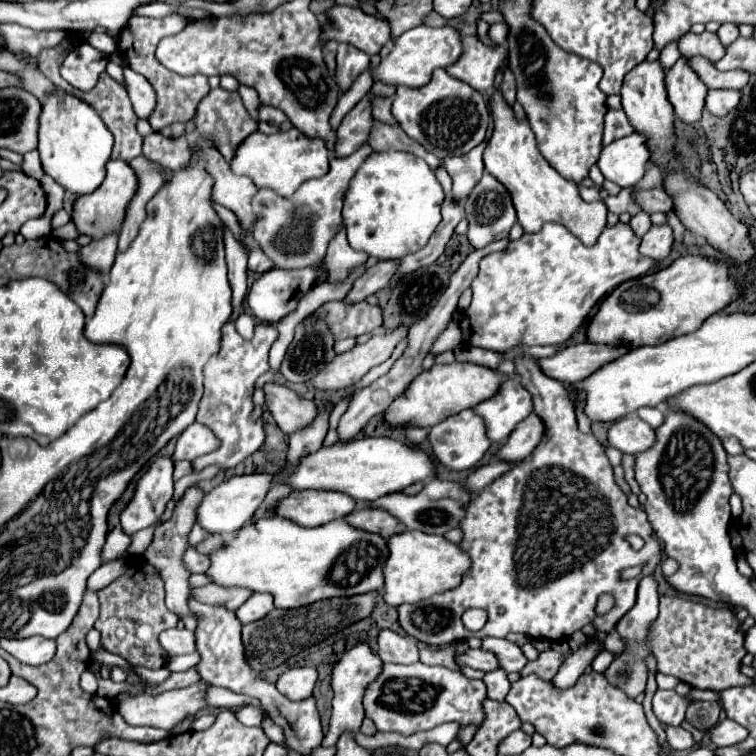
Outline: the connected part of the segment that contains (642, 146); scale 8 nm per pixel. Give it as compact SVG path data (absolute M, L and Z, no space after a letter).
M632 133L606 145L598 167L608 181L618 183L620 187L634 187L644 177L648 159L646 139L640 133Z

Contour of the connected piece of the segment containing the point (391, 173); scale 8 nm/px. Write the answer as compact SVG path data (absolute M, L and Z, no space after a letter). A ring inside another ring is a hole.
M372 151L360 165L344 195L344 227L348 243L376 259L400 259L416 253L440 223L444 191L424 159L404 151Z

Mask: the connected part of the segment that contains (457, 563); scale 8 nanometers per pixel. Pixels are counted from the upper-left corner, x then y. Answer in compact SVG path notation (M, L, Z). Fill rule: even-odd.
M404 531L400 535L392 535L388 541L388 549L390 557L384 567L384 599L388 605L394 607L430 599L436 593L456 589L462 583L464 573L472 565L472 561L468 561L468 553L460 551L458 545L450 543L442 535L428 535L422 531Z

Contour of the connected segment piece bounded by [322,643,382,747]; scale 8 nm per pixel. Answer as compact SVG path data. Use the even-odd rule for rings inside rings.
M360 643L346 651L340 661L334 665L332 673L332 689L334 689L334 701L332 701L332 715L330 715L330 727L328 733L322 739L322 747L332 747L336 745L338 737L344 731L358 731L364 719L364 707L362 707L362 697L368 687L382 671L382 661L378 655L372 653L372 649L366 643Z

